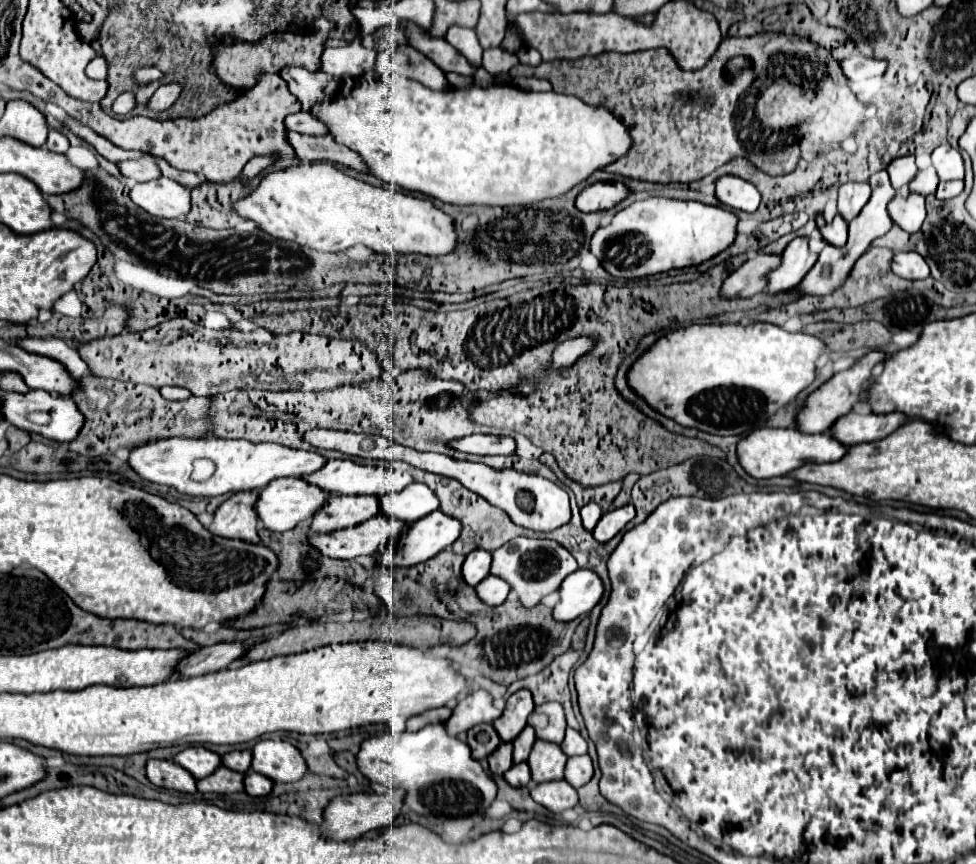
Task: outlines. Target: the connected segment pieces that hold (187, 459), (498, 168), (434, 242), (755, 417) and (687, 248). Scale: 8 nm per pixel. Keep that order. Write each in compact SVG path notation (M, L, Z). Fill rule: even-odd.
M167 438L149 442L145 446L133 448L129 456L129 464L133 470L155 484L165 484L177 488L189 496L221 496L227 492L239 490L263 490L267 482L283 476L303 476L319 470L327 460L317 452L305 450L291 450L273 442L247 442L247 440L221 440L221 438ZM207 458L215 464L215 472L205 482L195 482L191 478L193 460Z
M399 74L391 76L373 76L375 80L363 80L359 78L353 88L347 92L345 86L341 92L331 100L325 102L323 106L315 106L313 112L329 126L329 132L339 138L339 142L347 144L351 150L359 152L361 158L371 166L371 174L381 178L385 184L395 184L399 188L411 190L411 192L423 192L431 198L437 198L441 202L449 204L459 204L459 206L469 206L469 204L483 204L483 206L527 206L533 202L541 202L547 198L557 198L567 194L573 186L581 184L587 180L593 172L605 168L607 164L623 158L629 148L631 148L631 134L629 128L615 116L611 114L605 106L589 106L583 100L575 96L565 96L565 94L555 94L555 92L523 92L515 86L489 86L489 88L479 88L473 86L469 90L447 90L447 92L435 92L419 82L411 82L409 78L403 78Z
M329 162L319 164L305 164L271 172L267 174L259 188L255 188L249 196L235 202L233 206L241 216L255 220L265 232L275 238L297 242L299 246L309 246L321 252L345 252L355 244L363 244L373 252L379 254L423 254L423 256L445 256L455 252L457 246L457 232L453 218L443 210L435 208L427 198L415 198L403 192L391 192L387 188L375 188L367 182L355 180L343 174Z
M755 322L755 324L747 324L747 326L743 326L743 324L693 324L693 326L685 326L685 328L679 328L679 330L669 332L667 336L659 338L651 348L647 348L637 358L637 362L629 368L629 372L627 372L627 384L653 410L657 410L659 414L675 420L681 426L697 428L701 432L719 434L719 436L743 436L743 434L749 434L749 430L755 430L755 428L763 426L765 420L771 414L775 414L777 410L781 410L783 406L787 406L801 390L805 390L815 380L815 360L821 356L821 348L823 348L823 342L819 338L815 338L815 336L809 336L809 334L803 334L803 332L789 334L783 328L779 328L775 324L767 324L767 322Z
M647 198L617 212L613 222L599 228L591 240L591 252L615 278L643 278L673 268L699 266L727 250L737 236L737 216L719 206L669 198Z

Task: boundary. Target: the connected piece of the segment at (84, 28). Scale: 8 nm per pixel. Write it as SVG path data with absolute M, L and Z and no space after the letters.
M79 22L79 24L77 24L77 30L79 30L79 34L81 34L81 38L83 38L85 42L91 42L91 40L97 38L99 24L97 24L97 22L91 22L91 24L87 24L87 22Z

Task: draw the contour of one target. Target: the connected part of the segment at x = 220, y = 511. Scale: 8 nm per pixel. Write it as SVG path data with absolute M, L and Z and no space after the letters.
M251 492L233 494L217 508L209 532L221 538L261 544L261 538L257 534L257 518L255 510L251 510L251 502L255 502L255 494Z

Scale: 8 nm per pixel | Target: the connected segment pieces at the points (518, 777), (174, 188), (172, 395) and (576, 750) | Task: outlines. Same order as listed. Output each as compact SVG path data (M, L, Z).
M527 762L513 764L511 770L507 770L507 774L503 774L503 776L511 786L529 786L531 784L531 772L529 772Z
M165 176L137 184L131 190L131 200L149 214L161 218L179 218L181 214L185 216L191 210L189 190L185 186L179 186L177 182L167 180Z
M163 386L161 388L161 394L167 400L185 400L185 398L191 396L191 392L187 388L179 388L179 386Z
M567 728L567 734L565 734L565 740L561 742L561 748L567 756L577 756L577 754L587 754L587 742L583 740L583 736L573 730L573 728Z

